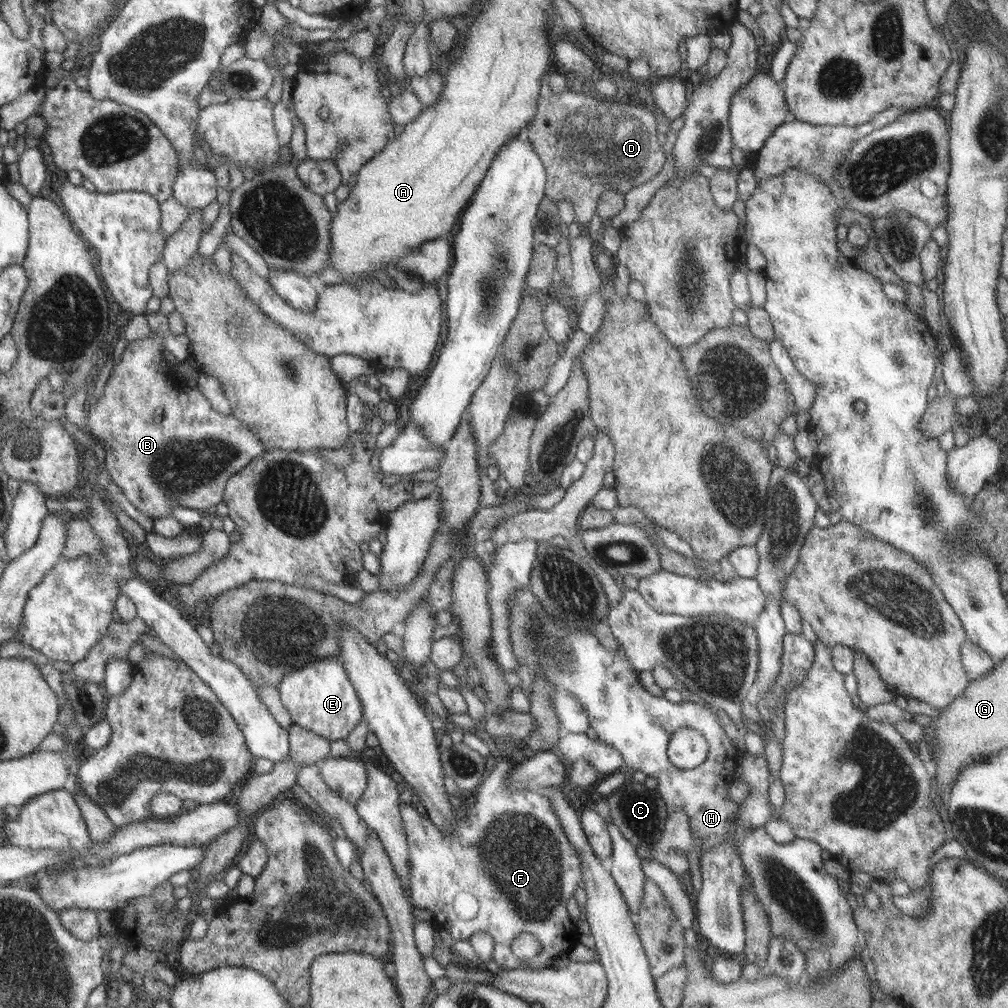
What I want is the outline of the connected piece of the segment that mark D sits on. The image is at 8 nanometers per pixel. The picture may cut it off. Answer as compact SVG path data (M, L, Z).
M545 83L538 101L534 121L521 132L544 159L547 169L546 194L553 201L570 200L575 208L576 222L586 231L592 216L598 212L600 196L615 190L627 193L656 176L666 164L666 156L656 138L656 118L645 108L631 106L619 99L599 98L589 91L581 94L569 90L560 95Z

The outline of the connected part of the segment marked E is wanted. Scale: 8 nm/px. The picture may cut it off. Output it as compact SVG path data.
M338 657L310 659L306 666L283 677L277 689L292 720L320 738L329 741L346 739L362 720L359 693Z

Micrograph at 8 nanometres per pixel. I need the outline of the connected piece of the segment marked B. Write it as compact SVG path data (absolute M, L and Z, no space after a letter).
M153 332L151 336L139 338L136 342L128 344L122 354L122 359L113 368L112 375L109 376L102 397L96 403L91 401L90 411L87 414L88 431L101 443L102 448L105 450L106 461L104 465L106 465L108 475L112 476L112 480L120 487L123 494L127 496L128 501L132 502L132 505L136 506L140 512L148 514L153 520L155 518L168 517L174 506L194 508L194 510L200 512L212 508L212 506L216 507L220 502L223 502L223 494L226 492L227 482L239 473L240 470L243 470L244 467L256 460L256 458L260 458L262 454L268 452L268 449L260 442L259 436L246 423L240 422L240 419L237 419L232 413L226 416L226 414L216 412L210 406L210 402L206 400L206 396L202 396L202 392L197 387L190 385L186 386L186 388L184 386L176 386L178 376L168 376L170 366L162 358L162 343L164 343L163 338L159 336L159 332Z

